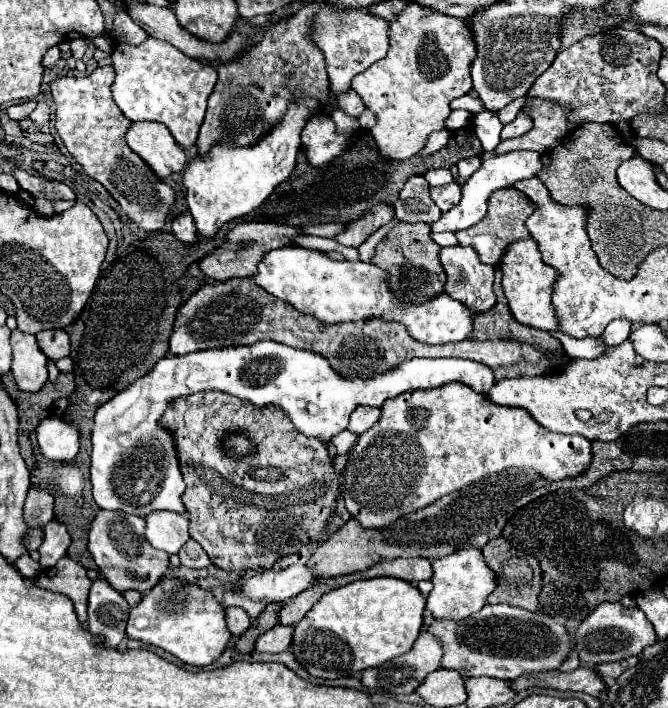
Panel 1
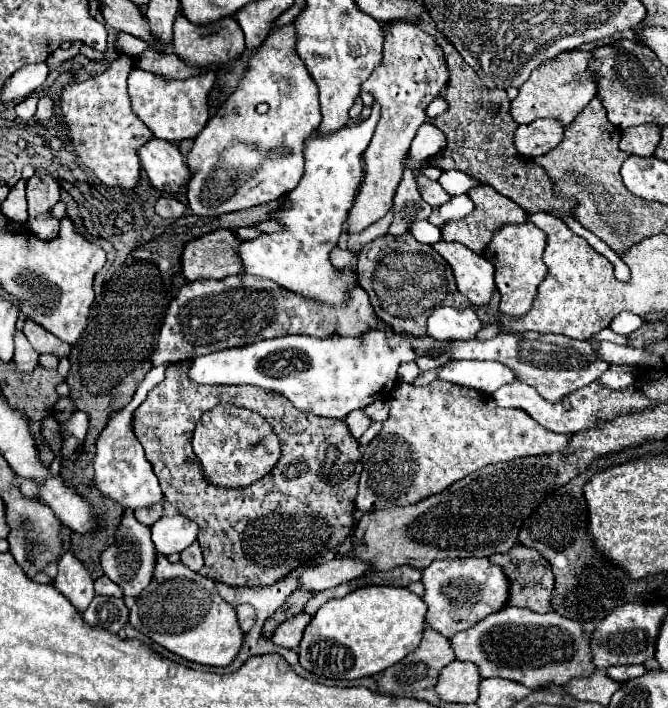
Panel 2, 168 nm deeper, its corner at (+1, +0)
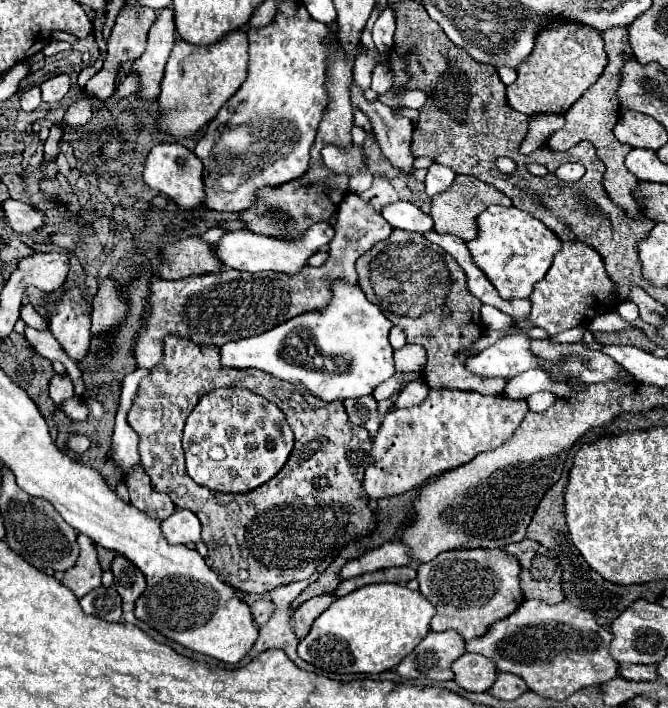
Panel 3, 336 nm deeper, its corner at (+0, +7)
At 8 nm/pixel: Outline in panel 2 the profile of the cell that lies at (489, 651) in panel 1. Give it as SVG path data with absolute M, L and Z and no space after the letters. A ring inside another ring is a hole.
M505 607L499 613L479 621L479 625L457 633L451 639L451 647L459 661L473 661L479 667L481 677L511 679L533 691L563 687L571 679L591 677L595 671L591 645L581 623L565 619L555 611L541 615L531 609Z

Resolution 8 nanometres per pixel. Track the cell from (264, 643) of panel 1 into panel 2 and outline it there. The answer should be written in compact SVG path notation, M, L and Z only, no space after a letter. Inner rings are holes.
M301 613L301 615L295 615L295 617L287 619L283 625L279 625L279 629L271 637L271 641L275 645L287 647L287 649L295 649L301 643L303 631L309 625L309 621L311 621L311 615L309 613Z

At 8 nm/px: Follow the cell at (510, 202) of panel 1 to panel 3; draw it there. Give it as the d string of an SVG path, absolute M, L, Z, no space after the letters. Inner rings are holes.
M456 176L454 184L450 186L450 190L446 190L444 194L432 198L432 220L434 220L434 230L440 234L454 234L462 240L474 240L478 234L478 226L476 226L476 218L480 212L484 212L488 206L492 204L500 204L500 206L512 206L512 200L506 198L506 194L502 194L500 190L496 190L490 184L484 184L482 180L474 178L474 176Z

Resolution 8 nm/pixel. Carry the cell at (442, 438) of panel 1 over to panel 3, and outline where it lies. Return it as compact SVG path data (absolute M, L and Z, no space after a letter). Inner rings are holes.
M430 388L422 404L394 408L384 416L370 452L374 464L366 468L362 486L374 500L404 494L432 476L468 464L478 454L510 440L526 412L528 404L524 400L512 400L502 394L482 396L454 388Z

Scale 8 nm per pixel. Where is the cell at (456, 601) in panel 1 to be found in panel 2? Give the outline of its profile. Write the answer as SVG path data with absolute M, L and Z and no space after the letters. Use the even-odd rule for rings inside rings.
M471 557L433 561L427 569L423 569L421 583L425 585L423 601L429 607L427 625L447 639L459 631L473 627L487 615L501 611L509 599L509 579L503 569L493 565L489 559Z

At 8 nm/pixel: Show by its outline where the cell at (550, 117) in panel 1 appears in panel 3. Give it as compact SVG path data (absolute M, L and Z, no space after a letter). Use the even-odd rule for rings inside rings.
M552 22L538 36L528 60L518 68L518 80L508 86L508 104L522 114L564 114L604 72L608 64L602 36L582 24Z

